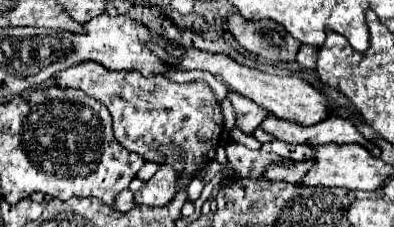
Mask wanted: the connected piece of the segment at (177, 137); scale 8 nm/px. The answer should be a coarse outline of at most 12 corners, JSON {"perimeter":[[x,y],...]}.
{"perimeter":[[57,74],[111,112],[121,146],[185,188],[213,162],[223,114],[205,82]]}

